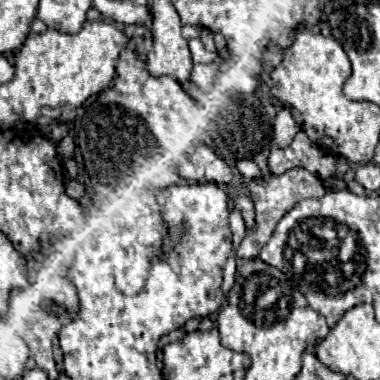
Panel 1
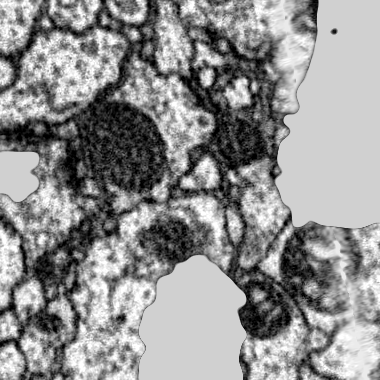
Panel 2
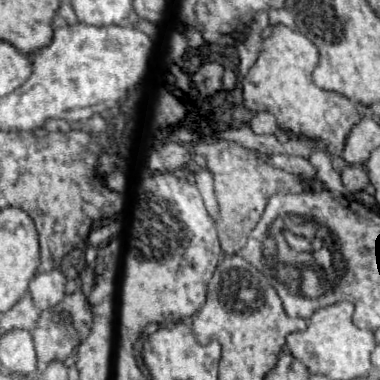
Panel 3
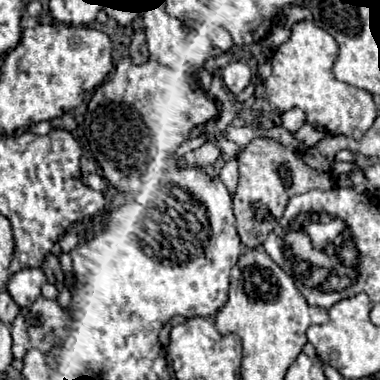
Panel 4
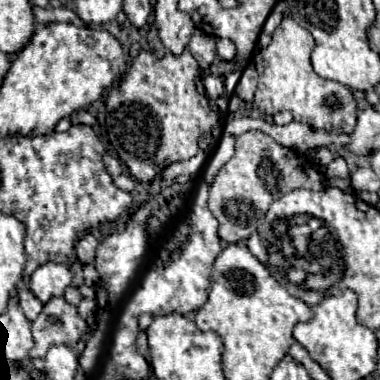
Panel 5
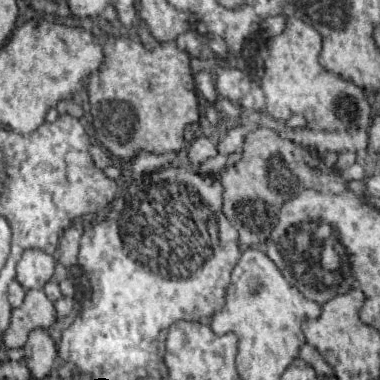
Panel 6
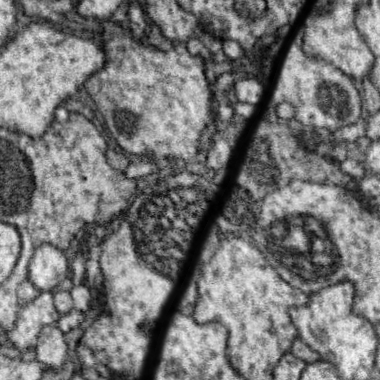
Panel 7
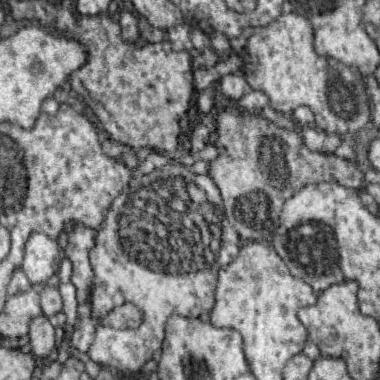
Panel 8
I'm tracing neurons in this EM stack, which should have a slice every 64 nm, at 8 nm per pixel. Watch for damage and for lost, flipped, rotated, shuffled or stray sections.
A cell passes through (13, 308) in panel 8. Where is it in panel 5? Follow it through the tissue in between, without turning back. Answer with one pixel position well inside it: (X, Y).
(61, 324)

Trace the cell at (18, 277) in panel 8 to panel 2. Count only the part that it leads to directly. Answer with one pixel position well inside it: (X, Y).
(7, 327)

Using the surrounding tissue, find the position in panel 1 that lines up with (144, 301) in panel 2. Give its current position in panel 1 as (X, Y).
(145, 287)

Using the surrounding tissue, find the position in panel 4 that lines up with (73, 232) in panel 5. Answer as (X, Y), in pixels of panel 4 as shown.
(54, 232)

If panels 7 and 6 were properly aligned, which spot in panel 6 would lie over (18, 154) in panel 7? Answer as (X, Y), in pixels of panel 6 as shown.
(8, 150)

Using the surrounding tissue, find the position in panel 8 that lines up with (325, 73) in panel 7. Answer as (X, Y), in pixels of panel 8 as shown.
(336, 78)

